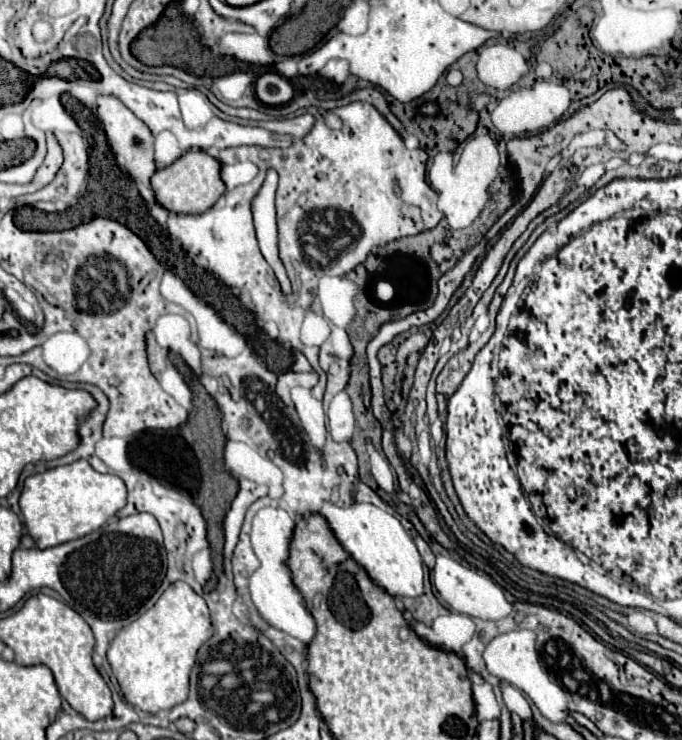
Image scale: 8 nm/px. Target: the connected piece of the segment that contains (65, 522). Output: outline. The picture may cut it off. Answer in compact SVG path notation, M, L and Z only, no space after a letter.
M85 459L27 477L19 497L27 533L35 541L37 549L49 549L89 535L125 507L125 503L127 489L123 479L111 473L97 473Z

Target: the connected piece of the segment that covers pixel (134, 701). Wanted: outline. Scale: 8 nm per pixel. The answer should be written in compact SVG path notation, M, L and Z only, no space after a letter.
M183 581L171 583L149 611L117 633L107 649L107 661L125 701L151 715L183 703L189 693L189 671L197 649L209 637L211 621L203 597Z

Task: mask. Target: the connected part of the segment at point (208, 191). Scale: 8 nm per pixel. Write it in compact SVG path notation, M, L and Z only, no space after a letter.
M187 151L169 167L153 173L151 187L157 203L173 213L203 213L217 201L217 197L221 197L221 193L225 193L219 169L219 163L205 151Z

